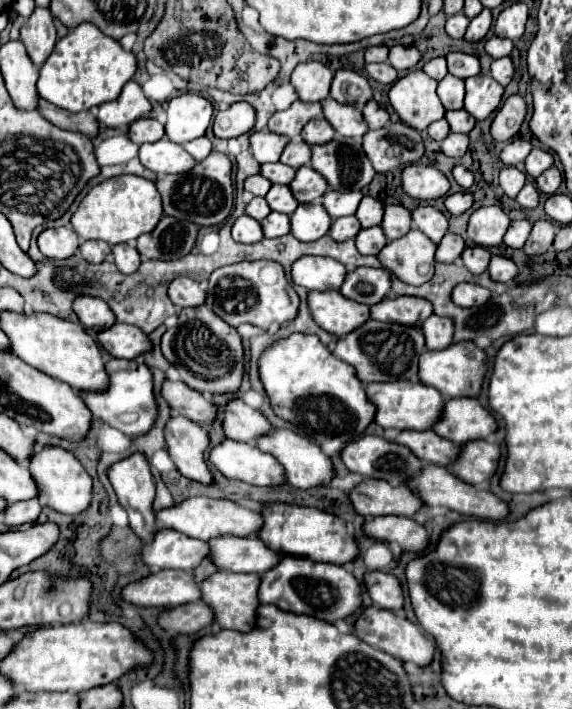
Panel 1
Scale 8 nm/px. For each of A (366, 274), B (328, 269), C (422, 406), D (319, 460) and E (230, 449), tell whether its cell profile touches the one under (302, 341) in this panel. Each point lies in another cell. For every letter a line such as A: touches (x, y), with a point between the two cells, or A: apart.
A: apart
B: apart
C: touches (370, 401)
D: touches (316, 442)
E: apart

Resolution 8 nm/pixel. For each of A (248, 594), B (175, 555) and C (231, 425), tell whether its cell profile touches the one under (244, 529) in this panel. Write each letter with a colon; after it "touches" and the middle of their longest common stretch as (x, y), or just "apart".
A: apart
B: touches (186, 534)
C: apart

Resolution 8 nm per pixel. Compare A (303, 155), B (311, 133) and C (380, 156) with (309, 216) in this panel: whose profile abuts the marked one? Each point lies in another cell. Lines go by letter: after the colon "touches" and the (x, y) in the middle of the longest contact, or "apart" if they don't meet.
A: apart
B: apart
C: apart

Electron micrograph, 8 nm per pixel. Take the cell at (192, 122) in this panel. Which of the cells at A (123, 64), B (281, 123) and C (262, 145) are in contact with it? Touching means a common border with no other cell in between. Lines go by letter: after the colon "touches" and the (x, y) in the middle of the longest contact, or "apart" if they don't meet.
A: apart
B: apart
C: apart

